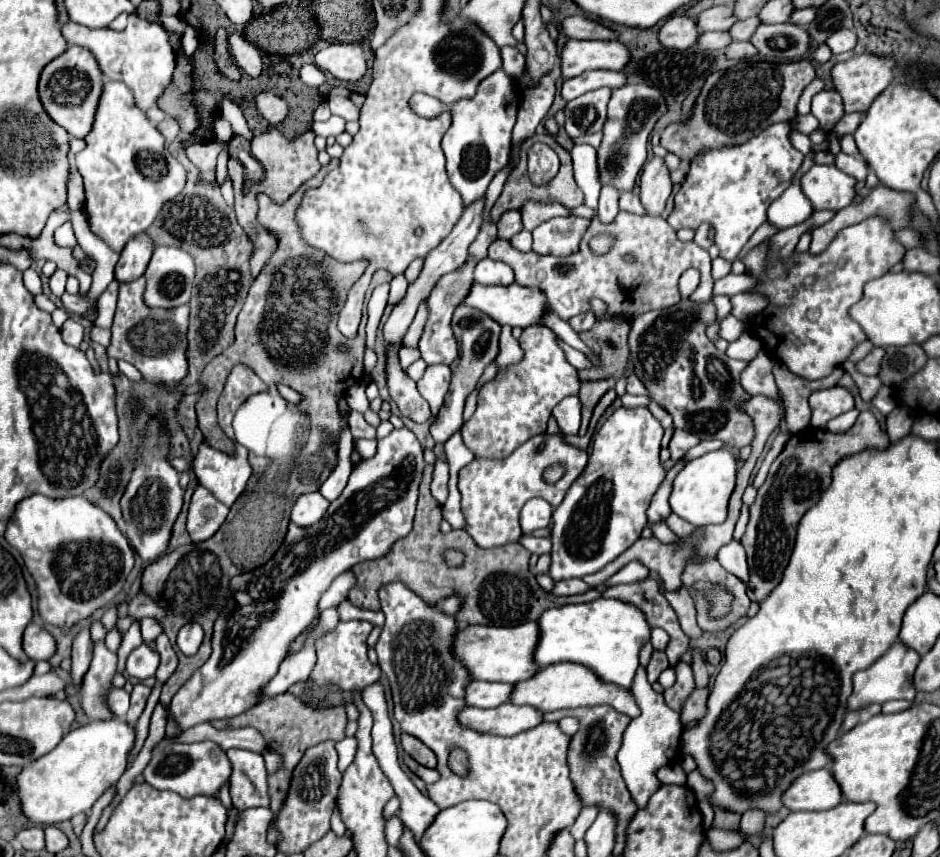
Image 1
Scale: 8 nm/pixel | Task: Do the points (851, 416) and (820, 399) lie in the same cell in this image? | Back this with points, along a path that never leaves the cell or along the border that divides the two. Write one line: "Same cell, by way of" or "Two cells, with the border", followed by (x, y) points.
Two cells, with the border (823, 427), (829, 420), (855, 408)

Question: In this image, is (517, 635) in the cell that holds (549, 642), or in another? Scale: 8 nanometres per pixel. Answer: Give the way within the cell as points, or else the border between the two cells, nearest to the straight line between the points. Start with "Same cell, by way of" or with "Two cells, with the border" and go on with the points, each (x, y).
Two cells, with the border (538, 621), (538, 625), (540, 626), (540, 637), (539, 643), (537, 644), (537, 648), (535, 648), (534, 661), (538, 662), (538, 665), (542, 667)

